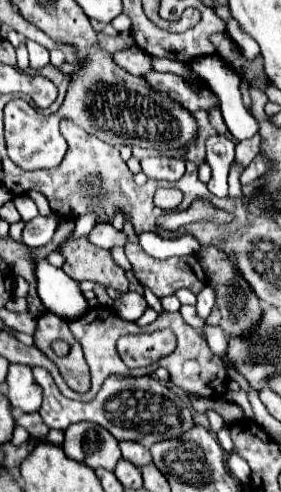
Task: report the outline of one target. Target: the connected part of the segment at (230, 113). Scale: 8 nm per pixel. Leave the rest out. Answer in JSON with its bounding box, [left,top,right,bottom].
[189,55,259,141]

